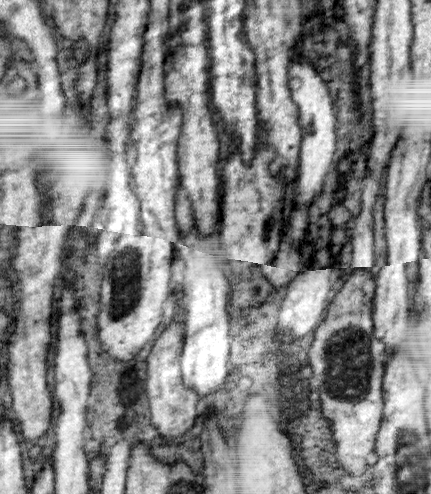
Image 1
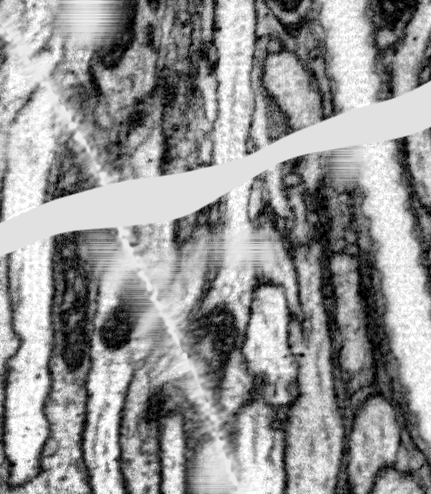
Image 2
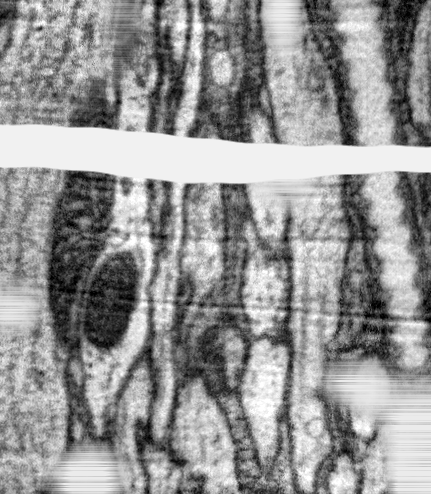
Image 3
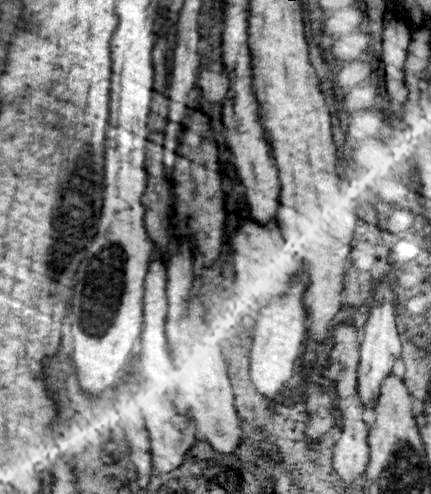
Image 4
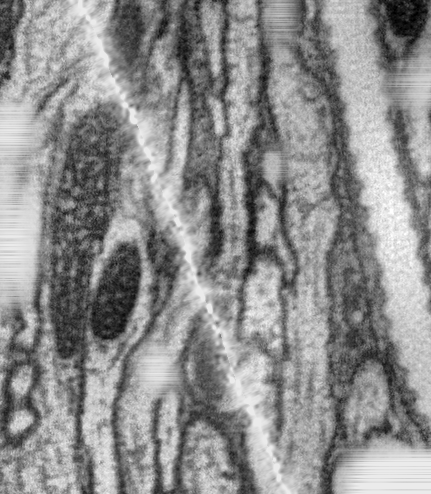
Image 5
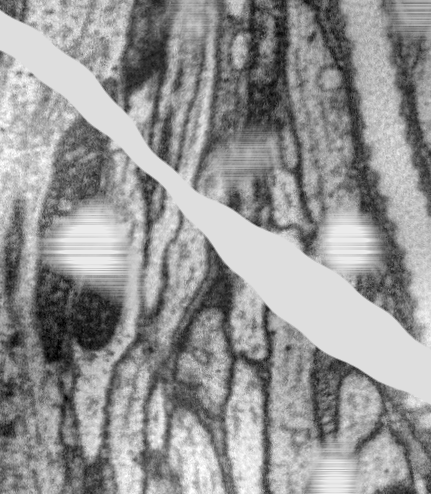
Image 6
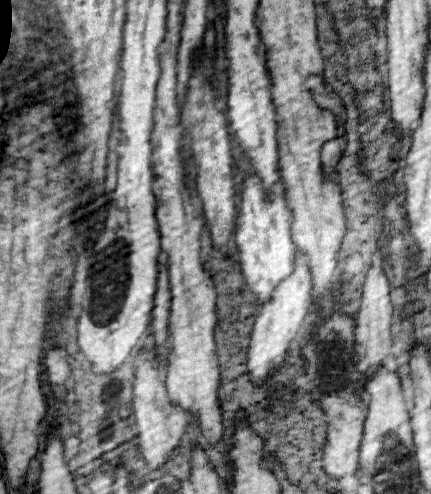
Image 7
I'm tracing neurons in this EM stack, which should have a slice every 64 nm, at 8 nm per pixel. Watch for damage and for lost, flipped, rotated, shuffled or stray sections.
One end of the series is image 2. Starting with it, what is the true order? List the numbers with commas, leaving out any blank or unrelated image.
2, 5, 6, 3, 4, 7, 1

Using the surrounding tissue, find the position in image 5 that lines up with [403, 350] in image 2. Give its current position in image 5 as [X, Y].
[400, 337]

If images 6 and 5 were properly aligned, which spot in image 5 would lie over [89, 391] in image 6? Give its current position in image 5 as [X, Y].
[101, 386]

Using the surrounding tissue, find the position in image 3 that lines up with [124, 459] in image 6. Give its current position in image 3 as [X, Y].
[129, 466]

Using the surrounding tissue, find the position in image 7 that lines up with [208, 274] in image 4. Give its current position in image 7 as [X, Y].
[215, 267]

